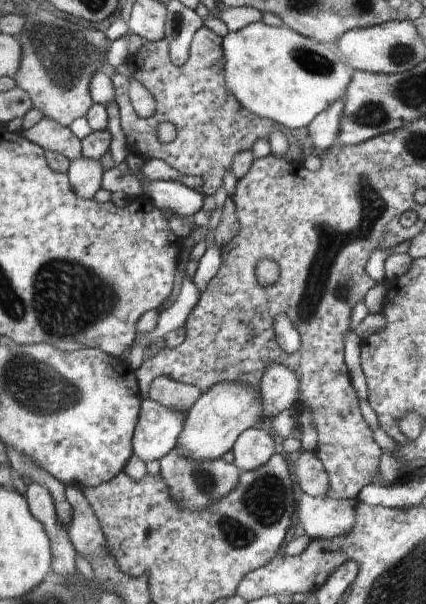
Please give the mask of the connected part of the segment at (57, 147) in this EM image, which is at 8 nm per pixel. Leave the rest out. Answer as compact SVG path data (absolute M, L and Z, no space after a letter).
M44 117L31 130L24 132L29 140L43 147L66 156L70 162L82 156L83 143L71 132L69 127Z

